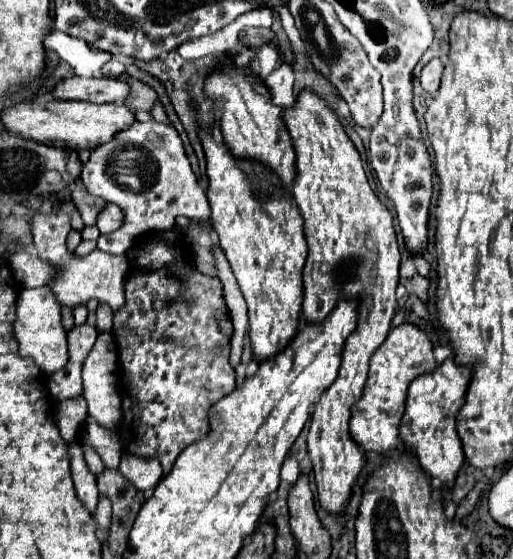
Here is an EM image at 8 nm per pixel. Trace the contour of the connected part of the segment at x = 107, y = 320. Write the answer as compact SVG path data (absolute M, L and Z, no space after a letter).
M99 303L99 307L97 307L97 329L101 329L101 331L111 329L111 317L113 317L113 311L109 309L109 305Z

